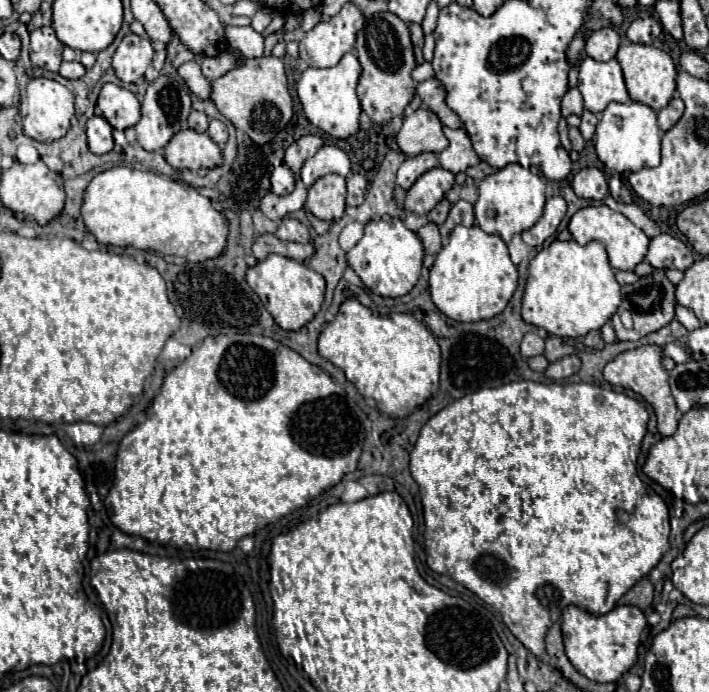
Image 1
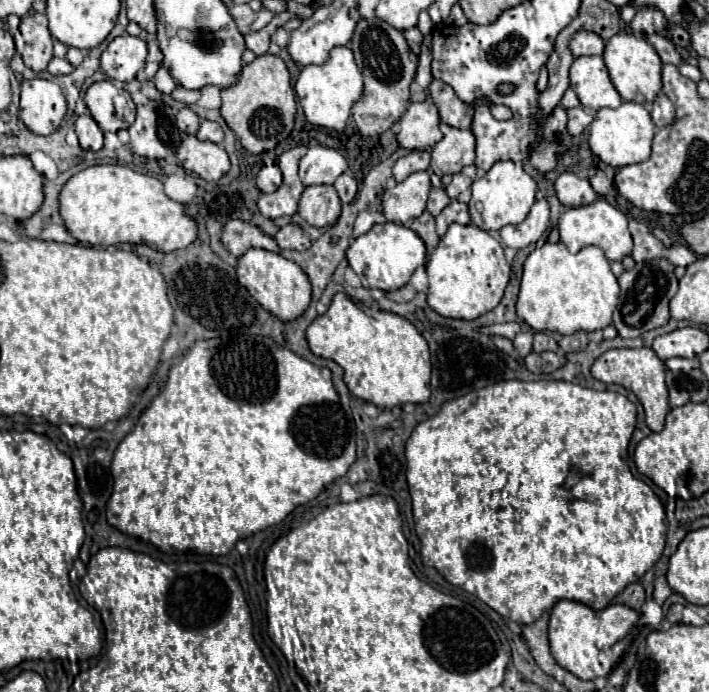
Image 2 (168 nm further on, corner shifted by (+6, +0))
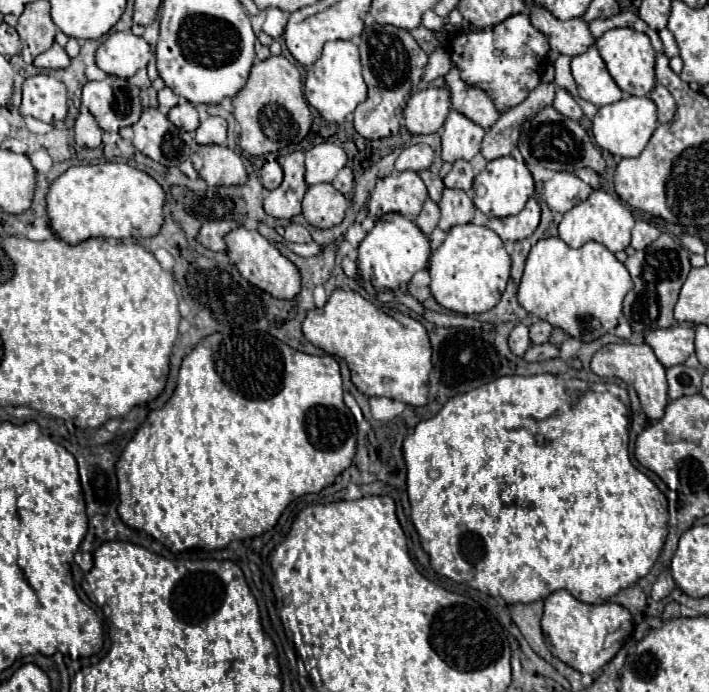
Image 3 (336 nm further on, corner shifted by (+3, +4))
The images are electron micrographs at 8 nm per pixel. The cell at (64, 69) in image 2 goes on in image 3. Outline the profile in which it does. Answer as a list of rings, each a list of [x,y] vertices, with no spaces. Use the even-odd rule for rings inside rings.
[[[53,44],[47,52],[39,54],[33,62],[37,68],[49,68],[49,70],[61,70],[61,68],[67,68],[71,64],[71,58],[67,56],[67,52],[59,46],[59,44]]]

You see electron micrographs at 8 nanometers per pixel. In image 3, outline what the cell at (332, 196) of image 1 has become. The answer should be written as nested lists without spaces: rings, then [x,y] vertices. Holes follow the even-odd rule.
[[[315,184],[303,198],[303,216],[315,228],[331,228],[341,224],[347,206],[347,198],[331,184]]]

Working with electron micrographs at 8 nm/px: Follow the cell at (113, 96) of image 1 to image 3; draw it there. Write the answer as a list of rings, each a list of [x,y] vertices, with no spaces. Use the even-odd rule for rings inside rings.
[[[107,76],[101,82],[87,82],[83,86],[81,102],[95,116],[97,124],[103,130],[117,132],[121,126],[135,124],[135,116],[131,116],[131,88],[129,82],[117,76]]]

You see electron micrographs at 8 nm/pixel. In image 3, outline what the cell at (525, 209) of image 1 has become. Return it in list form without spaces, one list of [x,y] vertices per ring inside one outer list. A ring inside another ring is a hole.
[[[505,156],[505,158],[491,160],[487,164],[487,168],[479,176],[475,176],[473,190],[475,190],[473,202],[485,216],[489,216],[489,218],[507,218],[507,216],[519,214],[525,208],[527,200],[535,196],[535,182],[533,182],[531,172],[527,170],[525,162],[515,160],[511,156]]]

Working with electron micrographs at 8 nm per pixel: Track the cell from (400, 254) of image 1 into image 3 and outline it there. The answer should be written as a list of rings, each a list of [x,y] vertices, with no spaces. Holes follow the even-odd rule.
[[[387,214],[375,222],[375,228],[359,244],[357,266],[363,280],[371,282],[375,288],[401,288],[415,272],[423,270],[429,262],[429,238],[419,230],[419,226],[401,214]]]

